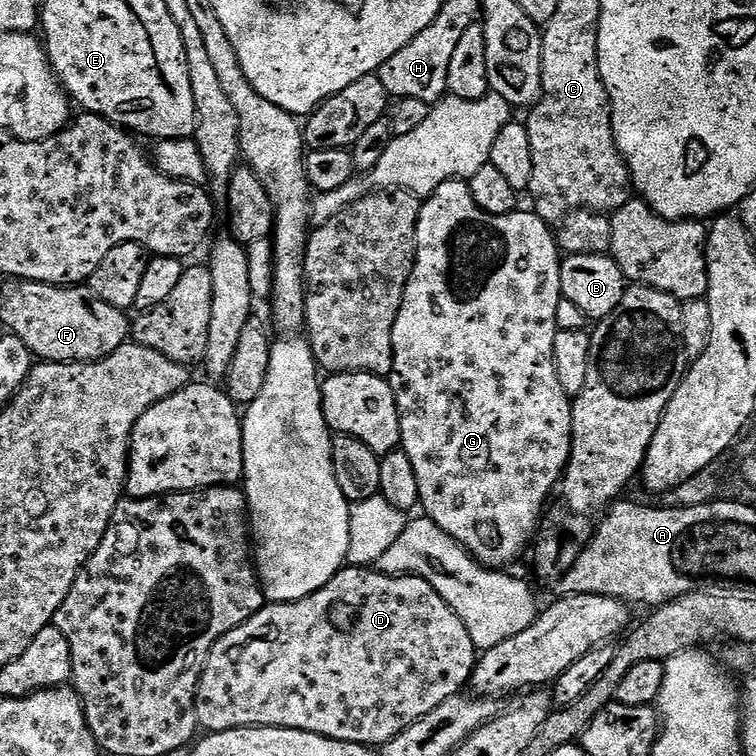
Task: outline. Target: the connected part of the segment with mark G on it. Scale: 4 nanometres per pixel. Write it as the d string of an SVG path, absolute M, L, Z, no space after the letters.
M447 180L442 182L442 186L438 186L438 190L434 190L420 205L420 217L418 218L418 238L416 239L416 261L414 262L414 270L410 282L406 286L406 294L402 298L402 306L398 310L398 318L394 322L394 362L392 363L392 375L390 383L394 390L394 398L398 406L398 414L400 415L400 448L410 458L410 463L414 465L414 474L418 474L418 494L420 495L419 507L424 508L423 515L429 520L433 520L441 530L446 534L450 534L450 538L454 538L458 543L464 545L471 556L480 561L485 568L503 569L504 564L512 564L520 556L520 551L524 547L533 543L534 537L537 535L538 529L542 524L542 517L545 515L544 503L548 500L551 492L557 491L558 485L563 477L564 470L568 466L568 460L572 457L572 401L573 397L566 394L566 390L562 390L562 382L558 382L558 370L554 370L554 338L558 331L556 327L556 319L558 318L558 302L562 299L560 295L560 261L562 253L556 246L556 237L553 229L550 227L549 221L537 216L535 211L517 210L506 214L505 216L495 216L494 214L486 214L486 210L482 210L478 206L478 202L474 202L474 194L470 194L470 186L468 180Z

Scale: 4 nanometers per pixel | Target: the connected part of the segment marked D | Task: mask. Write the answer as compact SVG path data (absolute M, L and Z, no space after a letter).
M345 566L336 577L314 594L288 604L265 603L242 626L230 630L210 650L200 685L196 688L196 723L205 733L234 730L235 728L297 728L310 734L322 734L331 740L354 742L369 746L383 746L402 730L418 722L430 710L438 710L442 702L461 695L472 679L472 671L478 659L478 649L470 638L462 618L446 606L442 594L420 576L388 576L368 566Z

